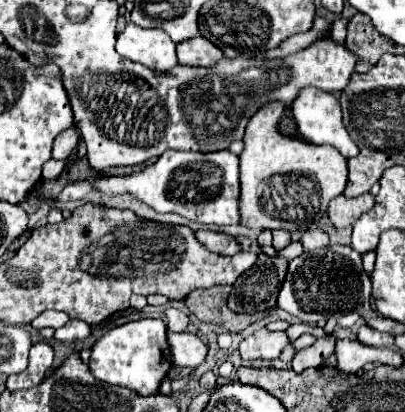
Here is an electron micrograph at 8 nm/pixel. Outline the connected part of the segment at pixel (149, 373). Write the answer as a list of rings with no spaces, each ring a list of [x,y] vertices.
[[[158,318],[134,320],[108,330],[94,342],[90,356],[90,370],[98,380],[116,386],[126,386],[142,396],[158,392],[158,386],[170,366],[172,360],[166,342],[166,324]]]

